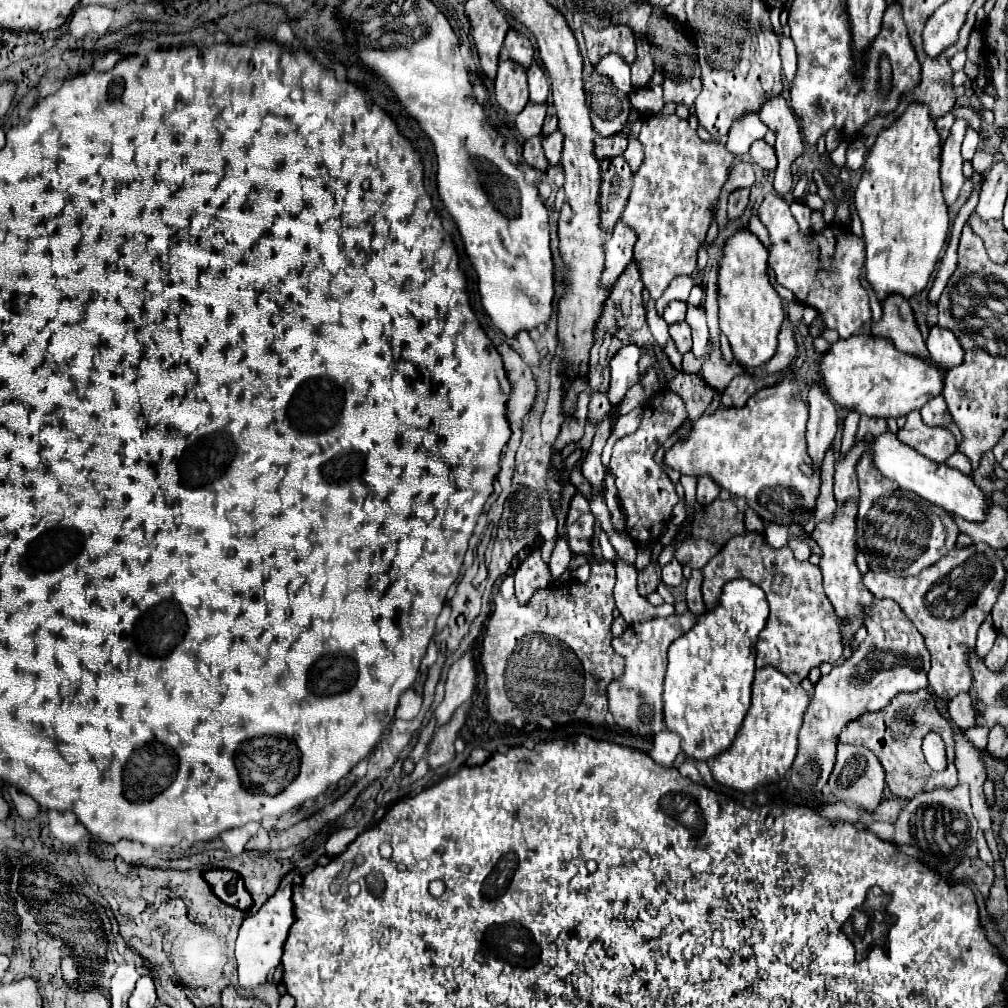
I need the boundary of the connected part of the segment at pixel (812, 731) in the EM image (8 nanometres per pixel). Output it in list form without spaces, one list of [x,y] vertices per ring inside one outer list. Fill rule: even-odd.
[[[874,600],[864,614],[864,626],[868,630],[866,640],[854,650],[854,654],[844,660],[840,666],[834,666],[828,676],[822,676],[814,686],[814,696],[806,708],[804,724],[798,734],[798,754],[792,764],[792,782],[802,792],[820,792],[828,782],[828,776],[836,762],[836,744],[842,728],[854,718],[866,712],[882,710],[896,694],[900,692],[916,692],[928,688],[928,670],[930,670],[930,652],[924,646],[922,634],[914,628],[914,624],[904,616],[904,612],[892,600]]]

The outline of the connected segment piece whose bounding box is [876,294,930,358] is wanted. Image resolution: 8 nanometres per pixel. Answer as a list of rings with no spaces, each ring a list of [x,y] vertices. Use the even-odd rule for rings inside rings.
[[[890,294],[882,304],[882,318],[876,322],[878,330],[884,338],[890,338],[894,346],[906,354],[914,354],[920,358],[930,358],[908,306],[908,300],[900,294]]]

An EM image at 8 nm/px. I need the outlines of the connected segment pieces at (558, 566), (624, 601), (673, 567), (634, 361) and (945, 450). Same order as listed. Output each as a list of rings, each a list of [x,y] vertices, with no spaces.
[[[558,538],[556,540],[556,546],[552,550],[552,556],[550,556],[550,572],[552,572],[552,578],[560,578],[568,566],[568,562],[572,560],[572,554],[570,554],[570,548],[568,548],[568,542],[566,538]]]
[[[618,560],[616,562],[616,574],[618,574],[616,586],[614,586],[616,608],[620,610],[622,618],[628,624],[674,614],[674,606],[672,604],[652,606],[644,596],[638,594],[638,590],[636,590],[636,568],[634,566]]]
[[[672,560],[670,564],[666,564],[666,566],[662,568],[662,582],[664,582],[666,586],[676,588],[676,586],[682,584],[682,580],[684,580],[684,576],[682,576],[682,566],[680,566],[678,560]]]
[[[630,344],[618,350],[616,356],[610,360],[610,386],[606,396],[612,408],[618,408],[618,404],[624,400],[626,390],[638,384],[638,358],[640,358],[638,346]]]
[[[914,410],[906,416],[904,428],[896,434],[898,440],[922,456],[945,462],[956,450],[957,442],[952,433],[946,429],[926,426],[920,418],[920,412]]]

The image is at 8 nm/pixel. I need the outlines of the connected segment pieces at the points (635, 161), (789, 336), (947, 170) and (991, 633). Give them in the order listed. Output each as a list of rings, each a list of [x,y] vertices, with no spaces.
[[[634,132],[628,134],[628,148],[624,152],[624,158],[630,164],[632,174],[636,174],[638,168],[640,168],[640,164],[642,164],[642,160],[644,160],[644,150],[642,150],[642,144],[638,142],[638,136]]]
[[[784,326],[778,334],[778,350],[764,368],[768,374],[776,374],[776,372],[784,370],[788,364],[792,364],[792,360],[796,356],[798,356],[798,346],[796,346],[796,338],[794,338],[794,330],[790,326]]]
[[[956,120],[950,136],[946,138],[942,146],[942,166],[940,166],[940,180],[942,180],[942,194],[944,202],[952,206],[960,194],[960,188],[964,184],[964,174],[962,174],[962,156],[960,156],[960,144],[964,140],[968,122],[966,120]]]
[[[988,616],[978,630],[978,642],[976,642],[976,654],[978,654],[978,658],[984,658],[990,652],[996,636],[998,636],[998,632],[996,632],[996,628],[992,624],[992,618]]]

